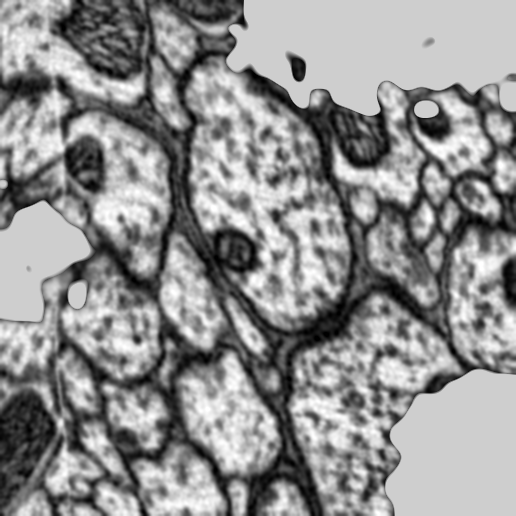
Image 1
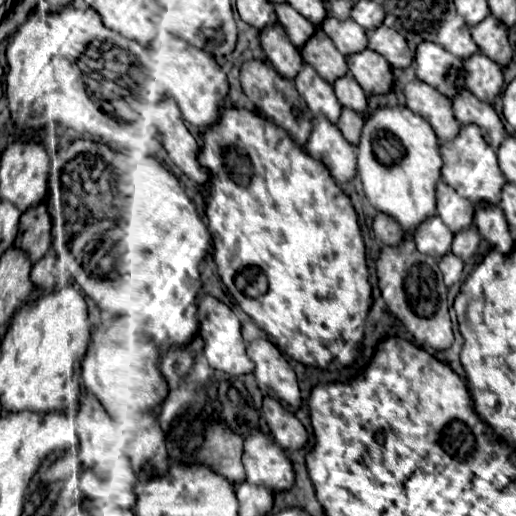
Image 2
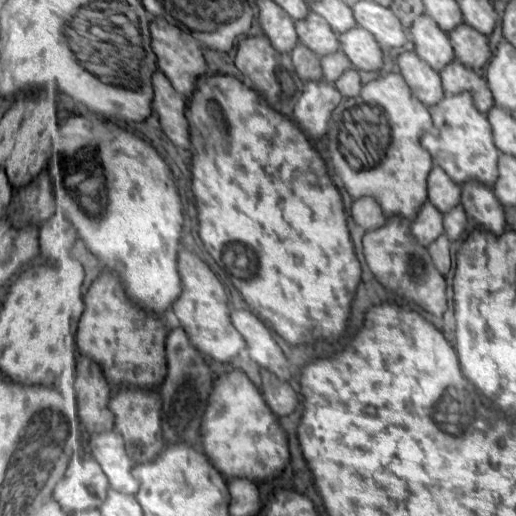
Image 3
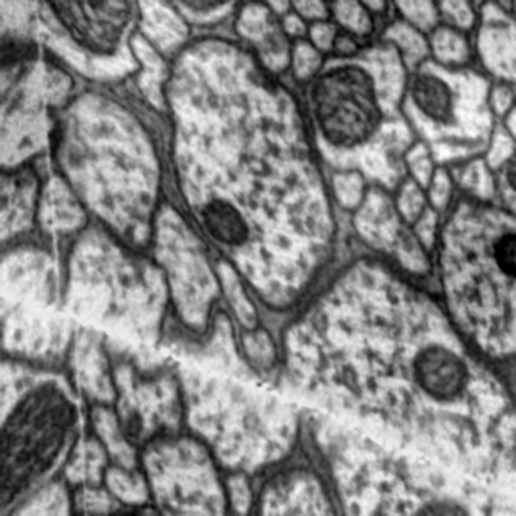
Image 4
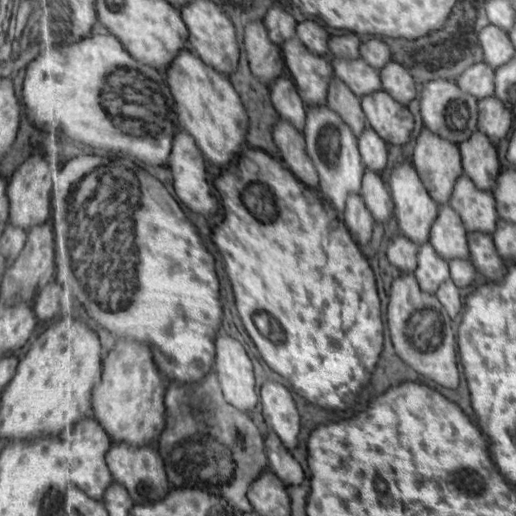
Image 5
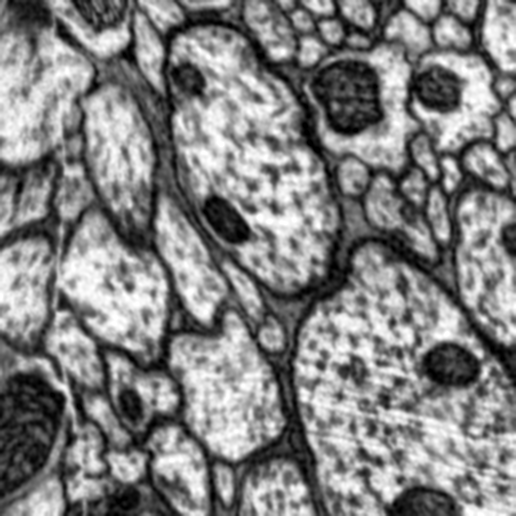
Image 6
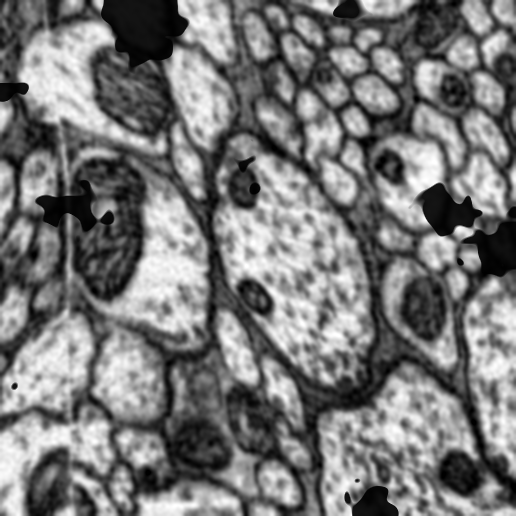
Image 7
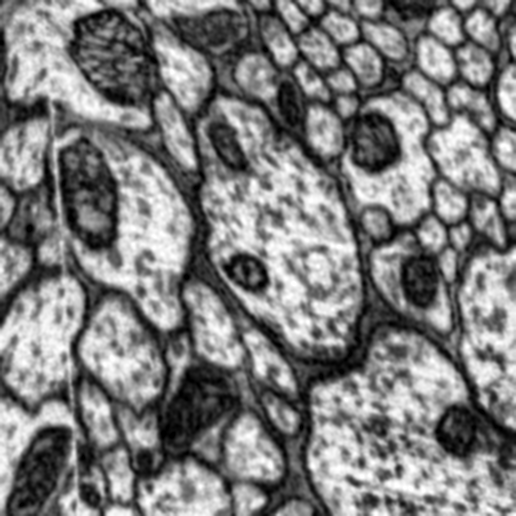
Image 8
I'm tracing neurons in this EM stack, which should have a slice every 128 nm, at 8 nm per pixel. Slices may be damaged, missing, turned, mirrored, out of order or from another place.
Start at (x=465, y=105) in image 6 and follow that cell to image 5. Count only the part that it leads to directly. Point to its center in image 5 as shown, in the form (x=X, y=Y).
(x=477, y=207)

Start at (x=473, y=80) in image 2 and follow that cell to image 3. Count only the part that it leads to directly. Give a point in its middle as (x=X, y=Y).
(x=472, y=48)

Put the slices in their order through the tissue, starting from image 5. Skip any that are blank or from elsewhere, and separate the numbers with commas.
5, 7, 2, 8, 3, 1, 4, 6

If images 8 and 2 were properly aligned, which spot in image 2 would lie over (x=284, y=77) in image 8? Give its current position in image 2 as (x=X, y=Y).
(x=285, y=70)

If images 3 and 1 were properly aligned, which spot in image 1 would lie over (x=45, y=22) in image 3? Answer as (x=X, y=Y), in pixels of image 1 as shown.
(x=50, y=33)

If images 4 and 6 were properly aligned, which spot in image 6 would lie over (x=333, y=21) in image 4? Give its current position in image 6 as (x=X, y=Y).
(x=343, y=32)

